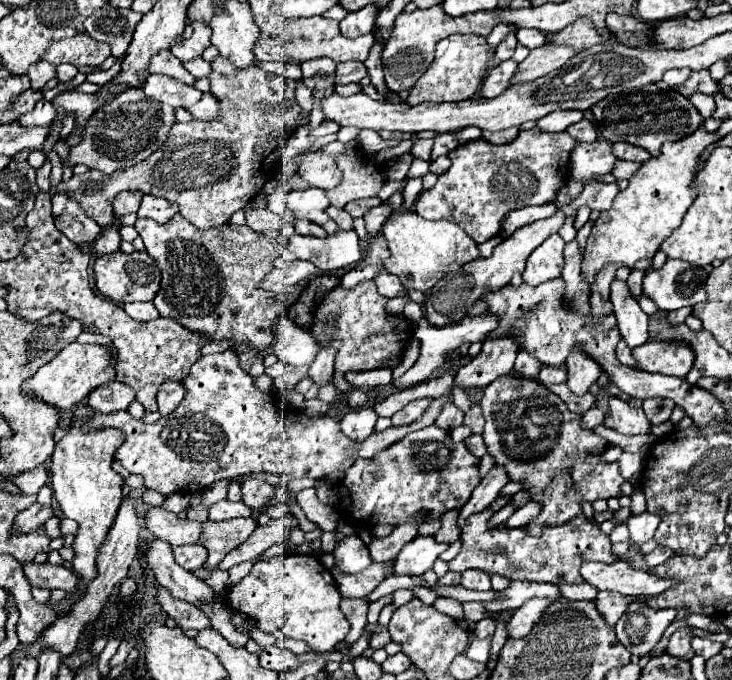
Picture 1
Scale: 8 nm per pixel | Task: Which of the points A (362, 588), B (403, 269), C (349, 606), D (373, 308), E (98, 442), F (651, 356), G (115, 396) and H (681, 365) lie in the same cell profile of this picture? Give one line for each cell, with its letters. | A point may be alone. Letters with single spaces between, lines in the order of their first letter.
A
B
C
D
E
F H
G

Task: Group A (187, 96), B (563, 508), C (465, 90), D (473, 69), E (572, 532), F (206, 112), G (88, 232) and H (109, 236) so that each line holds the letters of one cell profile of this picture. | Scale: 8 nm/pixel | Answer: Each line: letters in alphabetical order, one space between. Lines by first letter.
A
B
C D
E
F
G
H

